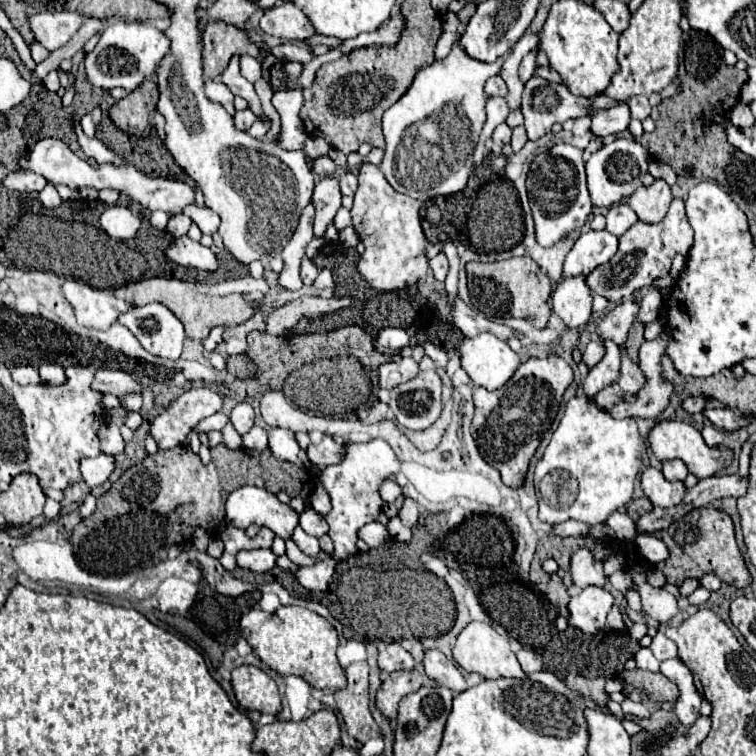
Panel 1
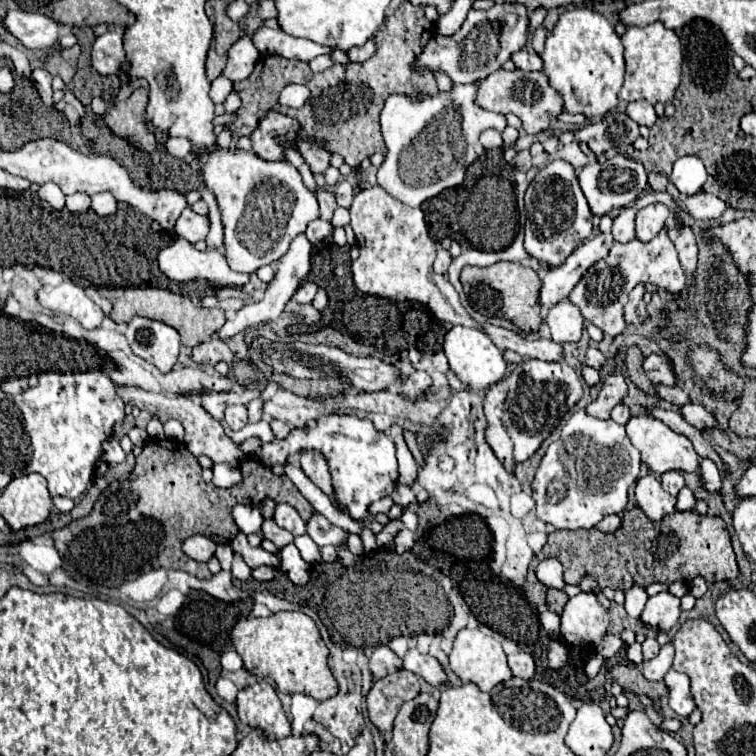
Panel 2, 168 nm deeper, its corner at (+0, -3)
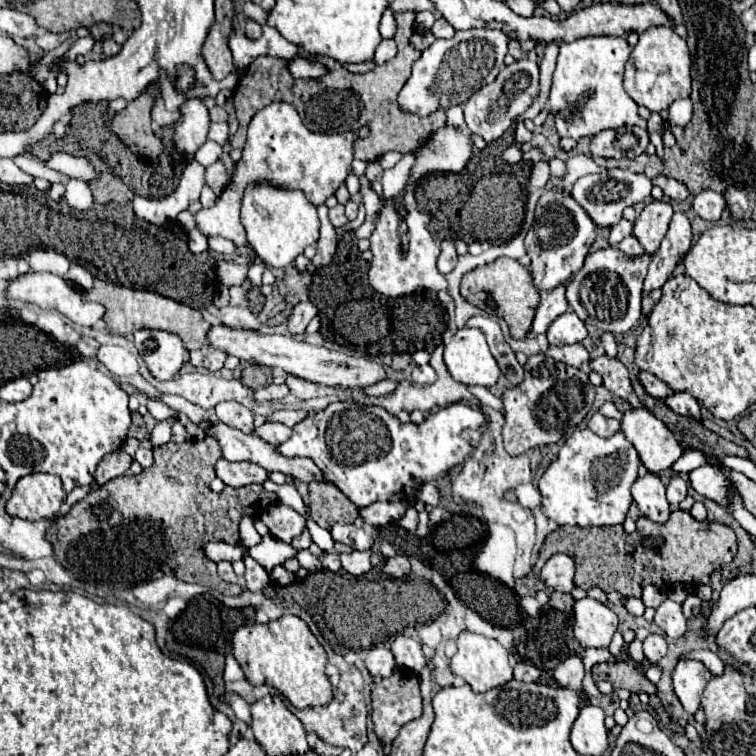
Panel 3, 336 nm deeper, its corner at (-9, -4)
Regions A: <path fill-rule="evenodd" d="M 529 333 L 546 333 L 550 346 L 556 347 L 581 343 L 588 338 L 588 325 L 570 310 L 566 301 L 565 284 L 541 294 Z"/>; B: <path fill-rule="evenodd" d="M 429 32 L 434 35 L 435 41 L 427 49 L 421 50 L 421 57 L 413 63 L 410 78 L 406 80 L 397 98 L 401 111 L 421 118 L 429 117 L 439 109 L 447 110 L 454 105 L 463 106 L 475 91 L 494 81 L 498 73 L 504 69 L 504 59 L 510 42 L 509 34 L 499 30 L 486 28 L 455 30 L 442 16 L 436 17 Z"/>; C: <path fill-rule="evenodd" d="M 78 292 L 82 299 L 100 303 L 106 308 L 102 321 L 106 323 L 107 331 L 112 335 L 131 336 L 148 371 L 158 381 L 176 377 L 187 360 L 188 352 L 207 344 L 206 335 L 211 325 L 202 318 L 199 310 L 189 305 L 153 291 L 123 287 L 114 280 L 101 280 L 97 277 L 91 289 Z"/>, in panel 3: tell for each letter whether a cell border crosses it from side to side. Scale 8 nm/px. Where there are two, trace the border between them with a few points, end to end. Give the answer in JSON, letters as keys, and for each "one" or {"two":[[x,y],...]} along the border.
{"A":{"two":[[569,308],[549,325],[547,332]]},"B":{"two":[[456,30],[449,38],[435,38]]},"C":{"two":[[130,335],[140,328],[167,330],[180,338],[187,352]]}}

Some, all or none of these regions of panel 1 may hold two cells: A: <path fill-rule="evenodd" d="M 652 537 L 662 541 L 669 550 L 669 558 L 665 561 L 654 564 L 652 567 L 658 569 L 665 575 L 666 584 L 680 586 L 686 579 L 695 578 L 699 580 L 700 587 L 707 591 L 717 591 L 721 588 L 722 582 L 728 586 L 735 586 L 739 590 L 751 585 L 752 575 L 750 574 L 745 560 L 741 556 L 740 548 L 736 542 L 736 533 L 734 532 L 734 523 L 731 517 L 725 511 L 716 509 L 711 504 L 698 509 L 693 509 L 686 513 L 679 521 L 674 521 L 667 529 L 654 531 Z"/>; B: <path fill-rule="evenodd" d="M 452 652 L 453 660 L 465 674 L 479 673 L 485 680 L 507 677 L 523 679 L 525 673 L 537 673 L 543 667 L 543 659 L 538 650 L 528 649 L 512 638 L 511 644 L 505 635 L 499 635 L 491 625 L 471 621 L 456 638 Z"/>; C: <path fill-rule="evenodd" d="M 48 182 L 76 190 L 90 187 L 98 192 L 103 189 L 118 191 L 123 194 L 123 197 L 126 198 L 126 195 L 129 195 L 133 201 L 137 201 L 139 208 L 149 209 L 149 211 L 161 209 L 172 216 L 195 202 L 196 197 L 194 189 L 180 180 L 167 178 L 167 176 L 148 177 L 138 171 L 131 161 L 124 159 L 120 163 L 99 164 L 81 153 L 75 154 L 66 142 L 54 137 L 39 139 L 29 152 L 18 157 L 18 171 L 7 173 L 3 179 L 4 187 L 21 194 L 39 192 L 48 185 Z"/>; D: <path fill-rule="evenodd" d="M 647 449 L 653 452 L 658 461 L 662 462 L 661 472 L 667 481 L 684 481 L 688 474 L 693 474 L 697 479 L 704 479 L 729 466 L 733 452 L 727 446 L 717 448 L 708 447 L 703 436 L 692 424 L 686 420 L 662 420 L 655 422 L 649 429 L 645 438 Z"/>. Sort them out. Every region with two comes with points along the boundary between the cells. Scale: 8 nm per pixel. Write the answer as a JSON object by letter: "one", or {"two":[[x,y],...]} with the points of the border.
{"A":{"two":[[698,579],[703,574],[712,572],[722,581]]},"B":{"two":[[511,644],[511,649],[524,673]]},"C":{"two":[[18,170],[32,170],[42,176],[47,182]]},"D":{"two":[[662,462],[677,458],[684,464],[689,473]]}}

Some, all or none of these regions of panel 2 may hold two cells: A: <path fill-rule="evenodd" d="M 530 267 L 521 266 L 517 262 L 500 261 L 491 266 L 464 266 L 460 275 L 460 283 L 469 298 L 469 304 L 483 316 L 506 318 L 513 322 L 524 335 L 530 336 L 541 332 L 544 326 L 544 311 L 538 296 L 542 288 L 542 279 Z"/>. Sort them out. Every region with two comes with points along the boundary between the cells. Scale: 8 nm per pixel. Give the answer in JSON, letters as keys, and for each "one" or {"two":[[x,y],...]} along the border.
{"A":"one"}

